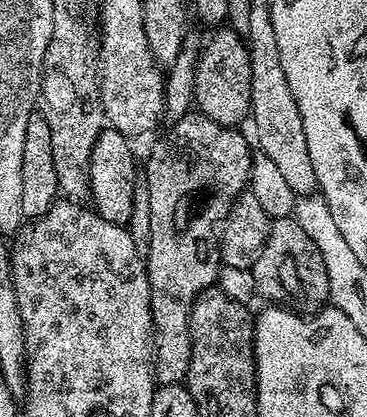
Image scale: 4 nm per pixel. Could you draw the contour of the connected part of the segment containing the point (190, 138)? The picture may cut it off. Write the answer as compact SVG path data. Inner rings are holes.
M189 110L167 129L165 136L152 148L148 161L142 164L142 182L150 194L150 246L146 257L150 282L150 310L154 333L154 371L157 385L178 384L187 377L192 353L188 323L192 301L217 283L222 267L217 229L228 219L232 205L248 186L248 175L254 155L239 127L224 128L198 110Z

